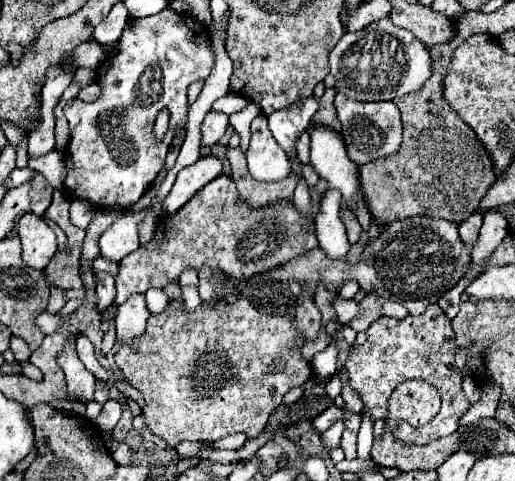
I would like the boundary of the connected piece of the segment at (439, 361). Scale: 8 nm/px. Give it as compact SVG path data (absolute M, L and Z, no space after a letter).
M437 304L427 306L427 310L421 316L407 316L403 320L393 318L379 318L373 322L367 330L367 342L357 346L347 362L345 368L351 376L351 386L357 388L363 406L371 412L373 420L387 418L389 415L389 394L393 388L411 378L421 378L431 382L439 394L441 394L441 412L425 426L413 428L409 422L402 420L397 428L397 438L401 438L407 444L429 444L437 438L443 438L457 430L459 418L465 414L465 410L471 406L461 390L463 372L455 366L455 334L451 328L451 320L443 314L443 310Z

